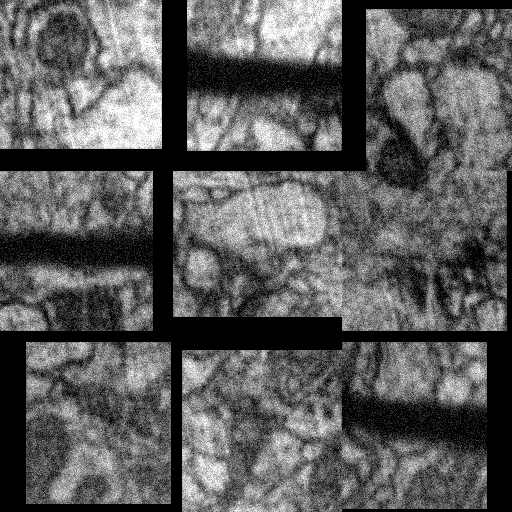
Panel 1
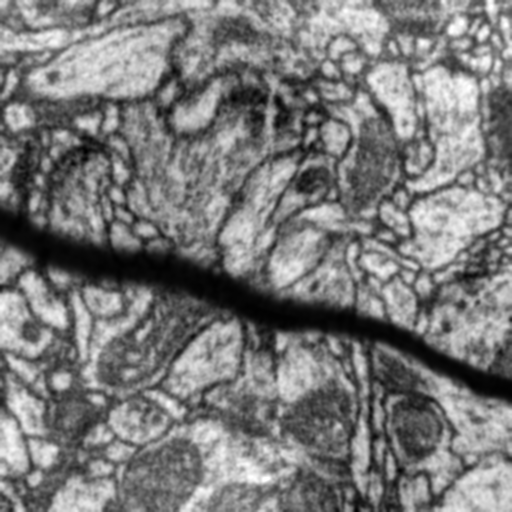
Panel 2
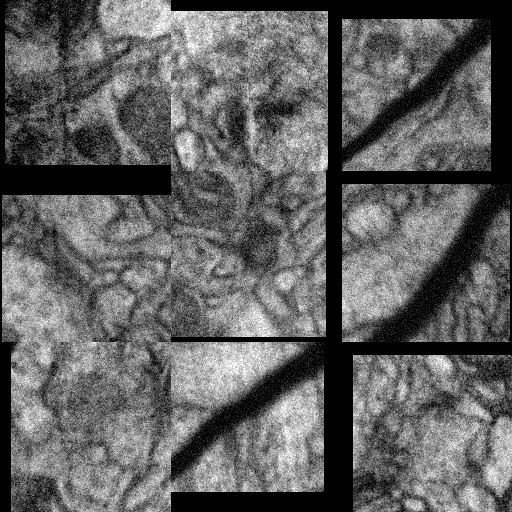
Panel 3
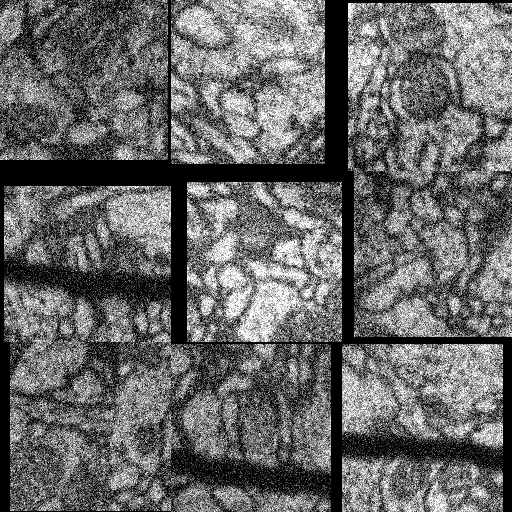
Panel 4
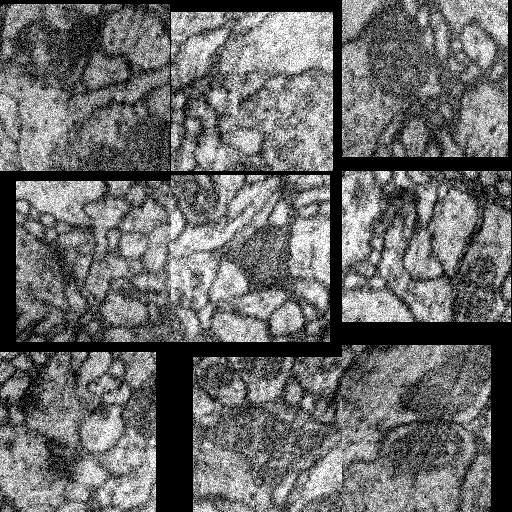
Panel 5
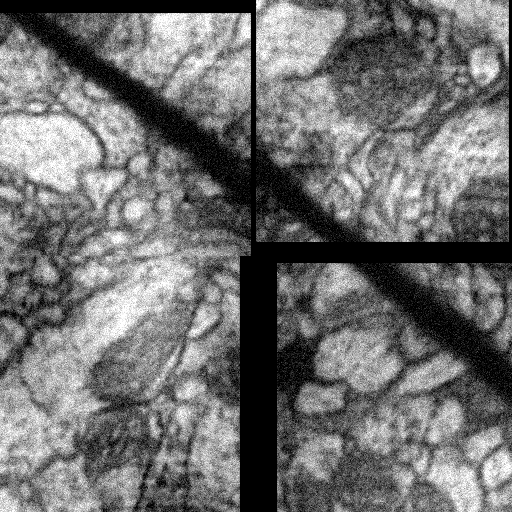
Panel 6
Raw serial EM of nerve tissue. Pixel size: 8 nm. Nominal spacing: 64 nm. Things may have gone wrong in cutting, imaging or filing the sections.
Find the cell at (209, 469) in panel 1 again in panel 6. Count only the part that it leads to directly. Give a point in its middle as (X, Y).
(495, 470)

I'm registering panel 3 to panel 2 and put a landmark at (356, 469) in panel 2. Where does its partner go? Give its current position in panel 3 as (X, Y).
(493, 295)

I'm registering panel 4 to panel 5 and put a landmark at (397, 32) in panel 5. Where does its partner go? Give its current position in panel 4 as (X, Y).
(121, 250)

